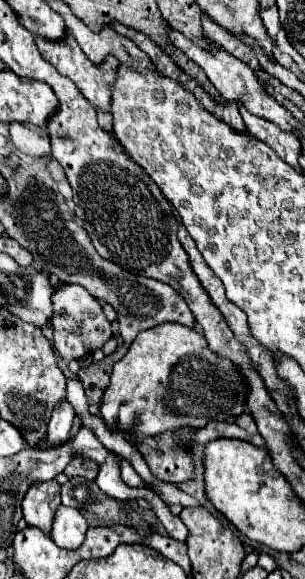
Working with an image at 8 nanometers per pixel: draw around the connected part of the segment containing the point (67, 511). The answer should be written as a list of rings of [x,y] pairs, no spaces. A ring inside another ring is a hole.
[[[60,505],[52,521],[52,541],[62,549],[78,549],[88,531],[88,521],[78,509]]]

